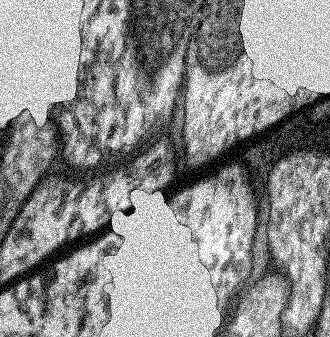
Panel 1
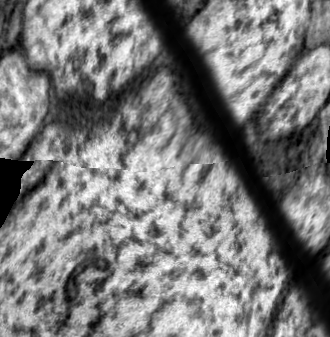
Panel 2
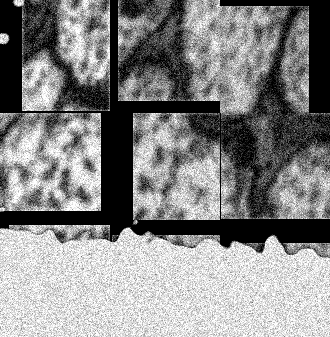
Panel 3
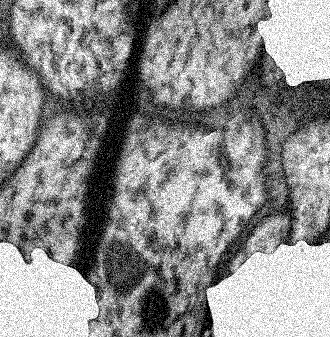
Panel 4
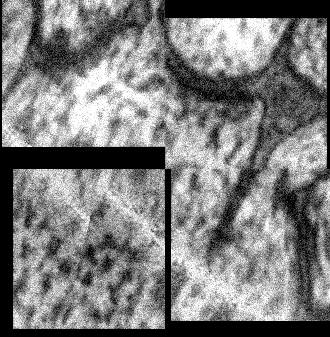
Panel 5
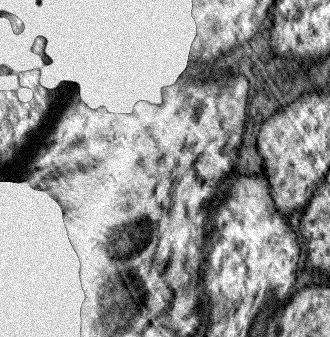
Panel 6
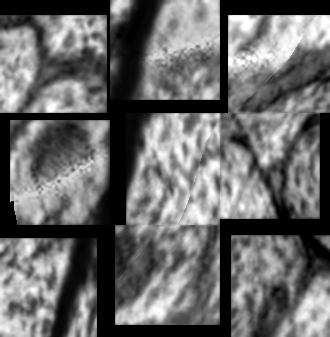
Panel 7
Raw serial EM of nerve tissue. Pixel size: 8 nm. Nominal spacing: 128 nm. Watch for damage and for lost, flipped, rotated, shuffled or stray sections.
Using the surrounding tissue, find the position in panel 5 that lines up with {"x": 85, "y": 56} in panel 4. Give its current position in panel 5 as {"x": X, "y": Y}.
{"x": 80, "y": 19}

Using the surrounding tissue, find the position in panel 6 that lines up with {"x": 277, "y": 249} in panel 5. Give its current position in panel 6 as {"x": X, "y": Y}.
{"x": 275, "y": 262}

